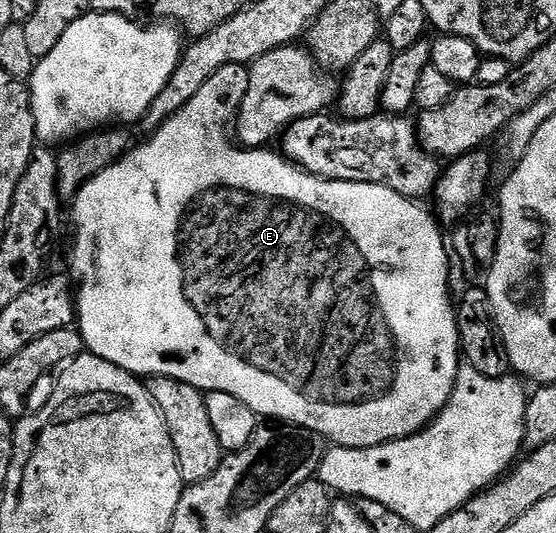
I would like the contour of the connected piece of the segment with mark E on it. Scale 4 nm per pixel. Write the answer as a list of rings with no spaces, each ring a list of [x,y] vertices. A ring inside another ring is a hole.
[[[245,64],[220,66],[183,108],[149,133],[147,144],[131,147],[72,197],[74,245],[70,248],[69,271],[77,283],[82,283],[76,288],[76,328],[82,333],[85,351],[139,378],[171,376],[201,388],[203,393],[232,394],[259,417],[271,416],[271,421],[307,428],[339,448],[371,448],[416,434],[445,410],[460,363],[456,304],[450,301],[452,256],[447,241],[442,241],[433,215],[426,216],[425,210],[418,208],[422,206],[384,186],[322,180],[303,172],[277,151],[247,150],[232,140],[230,144],[226,128],[228,132],[232,110],[242,104],[249,77]]]

